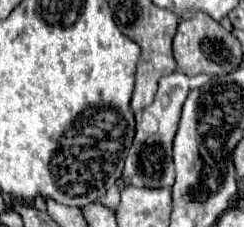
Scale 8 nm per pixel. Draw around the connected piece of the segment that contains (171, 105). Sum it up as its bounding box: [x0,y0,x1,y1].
[124,72,210,188]

